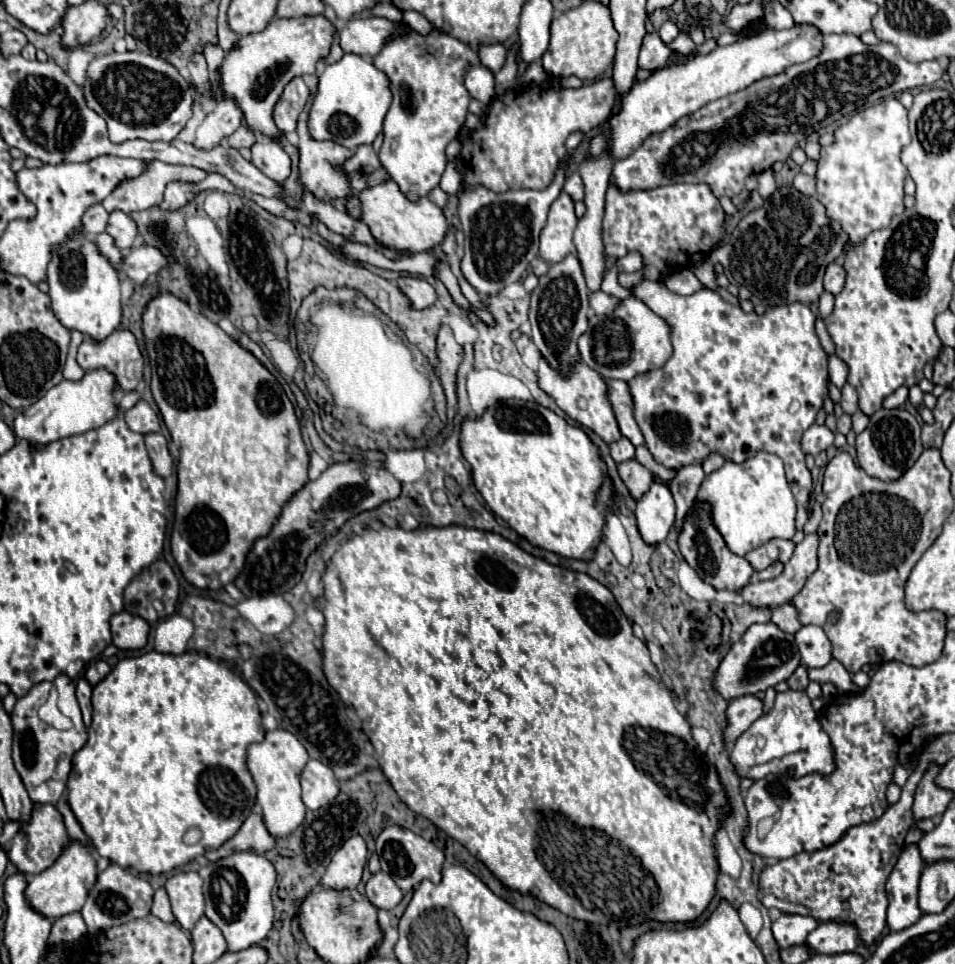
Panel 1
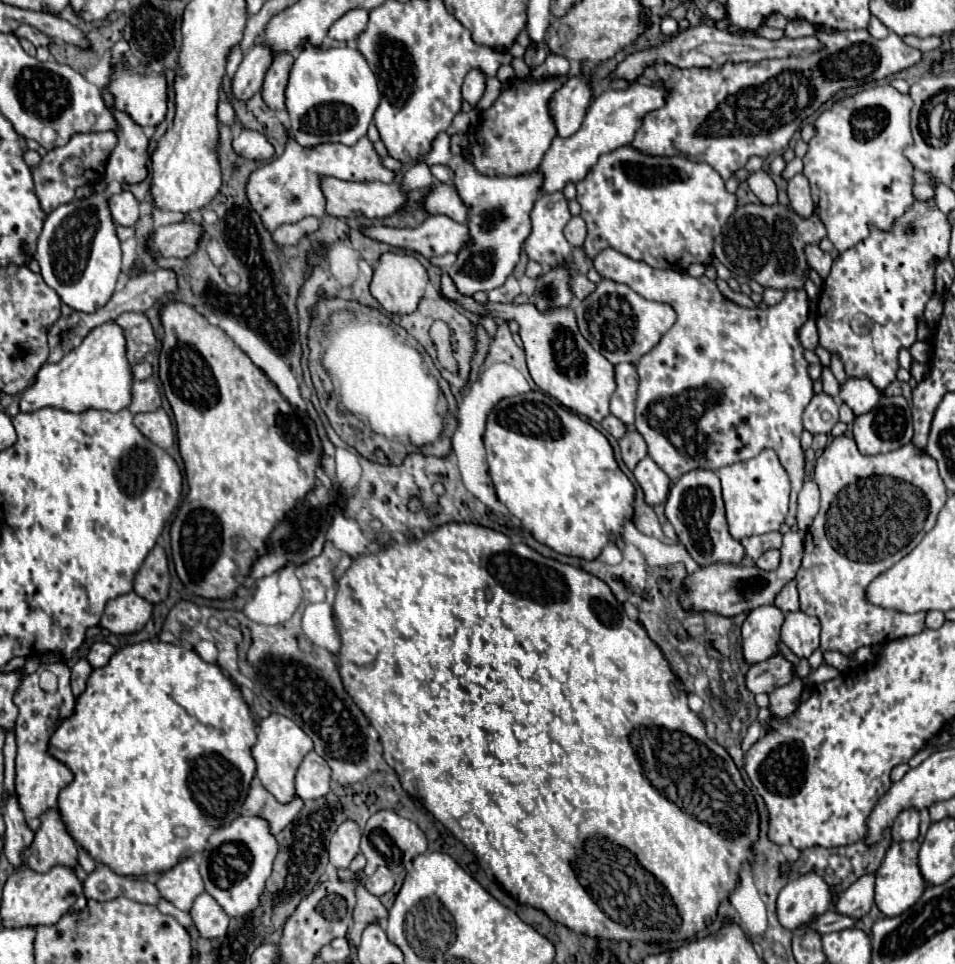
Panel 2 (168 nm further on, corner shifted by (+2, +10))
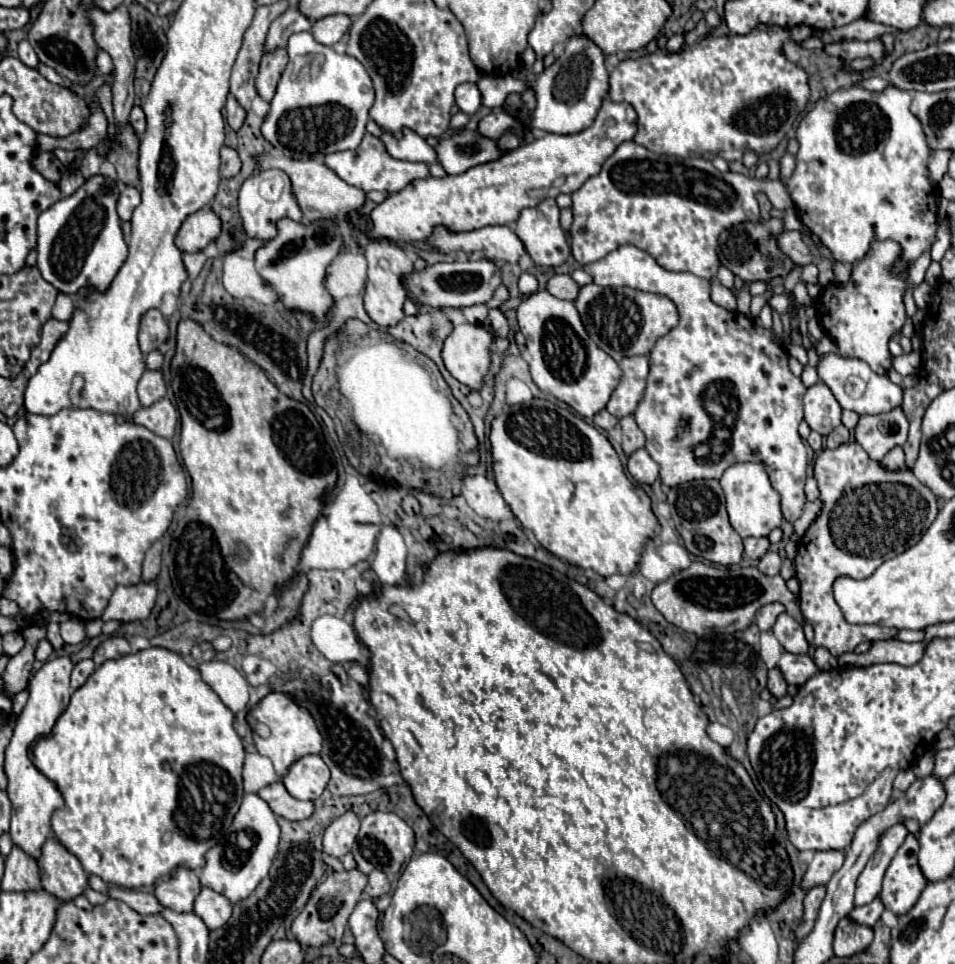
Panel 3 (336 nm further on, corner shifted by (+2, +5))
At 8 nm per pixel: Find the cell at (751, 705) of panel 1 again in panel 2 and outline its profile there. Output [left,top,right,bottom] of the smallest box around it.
[747,652,795,694]

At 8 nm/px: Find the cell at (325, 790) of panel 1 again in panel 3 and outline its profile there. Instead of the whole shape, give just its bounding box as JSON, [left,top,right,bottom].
[283,755,329,801]

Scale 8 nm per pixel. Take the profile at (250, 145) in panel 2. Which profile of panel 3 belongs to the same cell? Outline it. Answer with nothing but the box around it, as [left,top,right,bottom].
[221,147,241,177]

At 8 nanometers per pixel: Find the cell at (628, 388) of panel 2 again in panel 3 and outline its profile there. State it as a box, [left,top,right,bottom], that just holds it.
[607,357,649,419]

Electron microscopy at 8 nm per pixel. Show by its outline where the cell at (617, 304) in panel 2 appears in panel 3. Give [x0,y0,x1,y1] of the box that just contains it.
[575,283,679,361]

